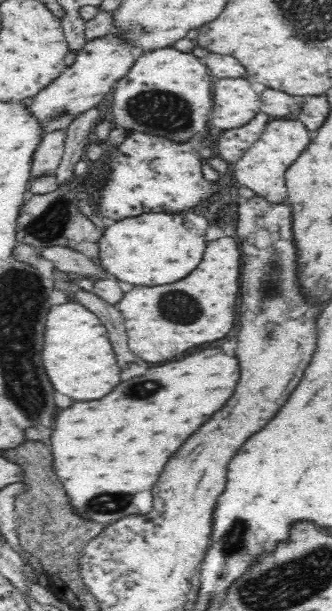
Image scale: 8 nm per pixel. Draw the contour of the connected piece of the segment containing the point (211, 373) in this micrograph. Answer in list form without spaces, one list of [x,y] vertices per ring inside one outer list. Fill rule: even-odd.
[[[209,347],[185,357],[183,361],[153,367],[145,375],[121,383],[101,401],[75,403],[71,409],[61,411],[57,429],[53,433],[51,451],[55,455],[55,471],[65,483],[69,497],[75,501],[75,505],[79,505],[79,509],[83,509],[83,513],[87,513],[87,518],[104,524],[111,524],[129,515],[149,513],[153,509],[153,487],[171,455],[175,455],[201,425],[223,409],[239,379],[239,357],[227,355],[221,347]]]

